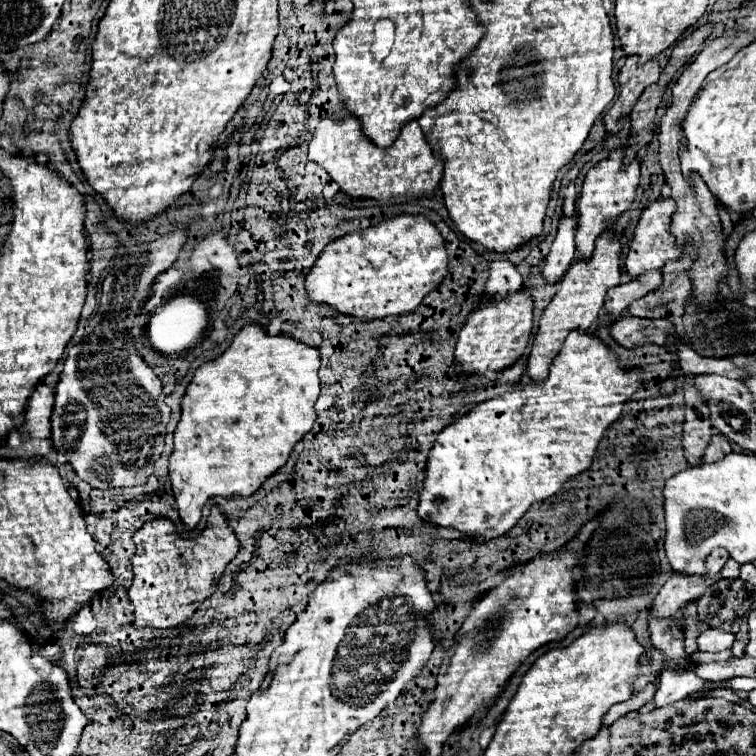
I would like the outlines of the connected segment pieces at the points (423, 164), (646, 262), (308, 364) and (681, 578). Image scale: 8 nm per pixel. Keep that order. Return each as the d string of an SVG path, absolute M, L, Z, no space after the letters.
M347 114L343 120L325 118L315 128L309 142L309 160L323 166L331 180L353 198L387 198L399 194L423 196L431 194L443 176L443 160L435 156L427 144L417 120L409 120L401 128L393 146L379 148L365 136L357 116Z
M661 198L661 200L655 200L651 202L639 222L637 222L637 228L635 228L635 236L631 240L631 246L629 246L629 252L627 252L627 258L625 258L625 268L627 268L627 274L631 278L647 272L647 270L659 270L665 266L665 262L669 260L677 260L683 252L683 246L677 244L675 236L669 232L669 226L671 226L671 214L675 212L675 200L673 198Z
M251 322L251 324L243 326L243 328L235 334L233 342L229 344L229 348L227 348L221 356L217 356L217 358L211 360L211 362L203 362L203 364L197 368L197 372L195 372L195 376L193 376L191 384L187 386L187 392L185 392L185 396L183 396L183 400L181 400L181 420L179 420L179 424L177 424L175 432L173 432L173 436L175 436L175 446L173 446L173 452L171 452L171 456L169 456L169 478L171 478L173 494L175 494L175 500L177 500L179 516L181 516L181 520L183 520L185 528L191 530L191 528L197 526L197 522L201 520L201 510L203 510L205 502L207 502L211 496L215 496L215 494L219 494L219 496L233 496L233 494L249 496L249 494L253 494L253 492L265 482L267 476L271 476L273 472L277 472L277 470L287 462L287 458L289 458L289 454L291 454L295 442L299 442L299 440L313 428L315 418L317 418L315 408L313 408L317 396L307 396L307 392L319 392L317 370L319 370L319 350L317 350L317 348L307 346L307 344L303 344L303 342L299 342L299 340L295 340L295 338L291 338L291 336L287 336L287 334L269 336L269 334L265 332L265 328L263 328L259 322Z
M673 572L653 602L653 614L675 616L683 604L701 598L701 592L705 592L705 588L707 588L705 578L697 574Z

